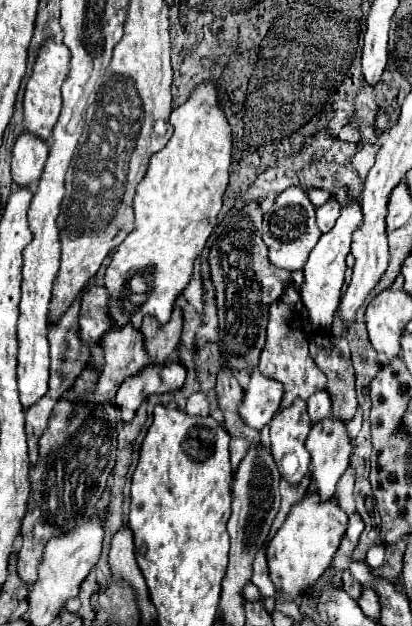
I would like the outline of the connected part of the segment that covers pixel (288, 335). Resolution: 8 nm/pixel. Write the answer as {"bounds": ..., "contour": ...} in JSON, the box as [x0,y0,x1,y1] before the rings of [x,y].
{"bounds":[259,300,327,408],"contour":[[[277,300],[275,304],[271,304],[271,308],[269,308],[269,324],[267,324],[267,342],[265,342],[265,348],[261,352],[259,370],[267,378],[283,382],[285,394],[283,394],[281,408],[291,406],[291,402],[295,398],[309,400],[309,396],[323,390],[325,384],[327,384],[327,378],[323,376],[323,372],[319,368],[315,368],[315,362],[311,360],[307,346],[309,346],[307,334],[299,326],[297,314],[293,312],[293,308],[285,300]]]}

